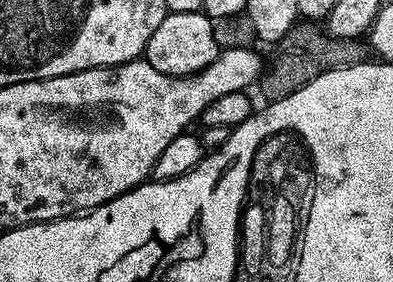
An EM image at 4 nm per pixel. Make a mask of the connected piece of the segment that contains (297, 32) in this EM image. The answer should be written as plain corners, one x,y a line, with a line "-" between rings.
313,23
294,25
288,37
276,42
275,49
277,49
277,54
274,55
270,65
268,62
259,81
259,86
261,85
261,89
266,93
269,101
287,99
287,95
299,91
304,85
311,83
327,71
362,64
366,60
365,53
367,54
366,46
360,40
335,39

